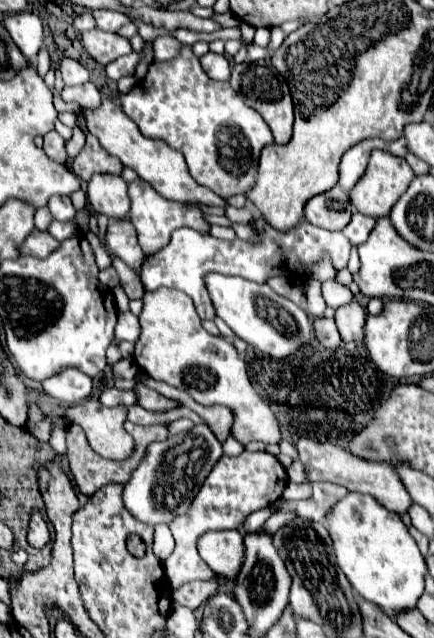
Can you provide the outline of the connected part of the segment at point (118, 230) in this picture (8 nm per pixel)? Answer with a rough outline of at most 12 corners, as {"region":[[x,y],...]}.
{"region":[[129,217],[109,219],[105,241],[131,269],[143,251]]}

